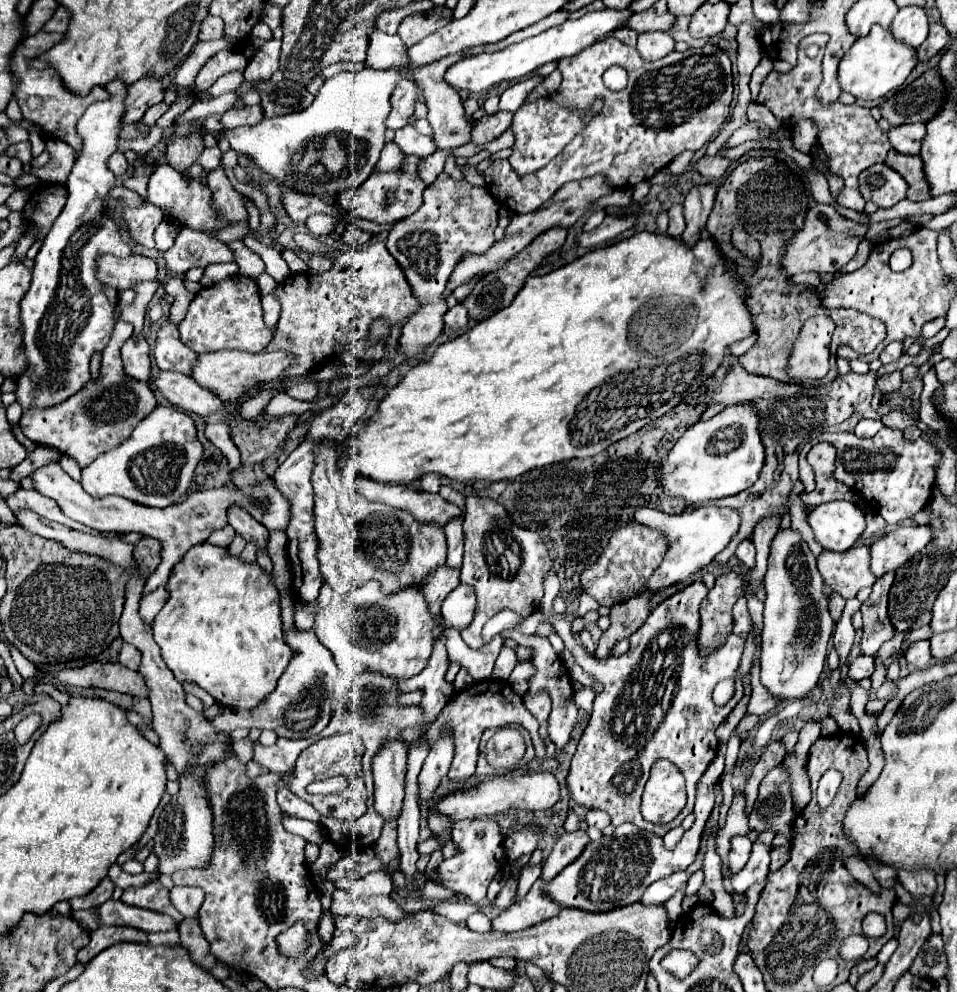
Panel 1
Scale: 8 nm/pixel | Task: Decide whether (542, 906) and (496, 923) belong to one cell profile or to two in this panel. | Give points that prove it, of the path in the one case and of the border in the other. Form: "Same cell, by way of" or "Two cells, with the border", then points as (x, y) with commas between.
Same cell, by way of (519, 914)

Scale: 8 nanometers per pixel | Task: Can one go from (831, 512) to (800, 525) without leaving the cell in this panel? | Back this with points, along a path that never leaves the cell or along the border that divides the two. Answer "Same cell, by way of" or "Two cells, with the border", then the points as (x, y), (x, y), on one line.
Two cells, with the border (807, 514), (806, 519), (807, 522), (811, 525), (812, 531), (814, 532), (815, 540), (824, 549)

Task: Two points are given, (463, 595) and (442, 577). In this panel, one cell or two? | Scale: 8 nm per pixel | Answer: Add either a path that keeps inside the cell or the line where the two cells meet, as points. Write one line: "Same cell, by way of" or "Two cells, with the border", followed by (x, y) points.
Two cells, with the border (445, 629), (441, 614), (442, 603), (443, 600), (445, 600), (445, 598), (449, 595), (449, 592), (452, 592), (457, 586), (459, 586), (460, 583)

